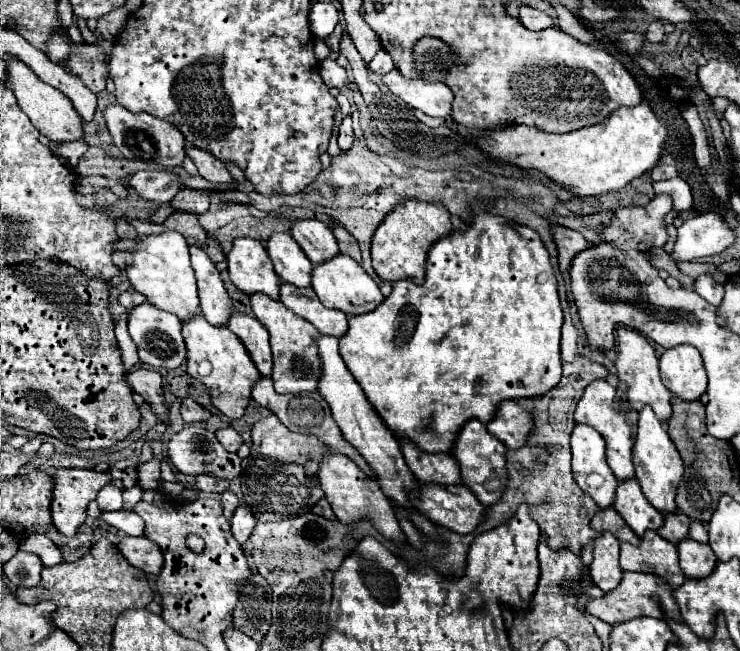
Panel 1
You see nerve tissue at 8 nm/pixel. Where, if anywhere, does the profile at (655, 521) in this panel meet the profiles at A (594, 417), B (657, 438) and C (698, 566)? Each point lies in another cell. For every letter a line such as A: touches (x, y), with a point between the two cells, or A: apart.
A: touches (626, 478)
B: touches (647, 499)
C: apart

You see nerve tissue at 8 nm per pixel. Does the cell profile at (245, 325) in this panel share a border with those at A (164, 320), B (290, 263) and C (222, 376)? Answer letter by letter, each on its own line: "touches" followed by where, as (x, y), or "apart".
A: apart
B: apart
C: touches (245, 349)

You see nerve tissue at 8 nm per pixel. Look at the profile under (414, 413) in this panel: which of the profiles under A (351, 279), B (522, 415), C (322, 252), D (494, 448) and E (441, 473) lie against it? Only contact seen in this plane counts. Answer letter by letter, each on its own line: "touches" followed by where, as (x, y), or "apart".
A: touches (368, 311)
B: touches (497, 408)
C: apart
D: touches (462, 427)
E: touches (421, 448)

